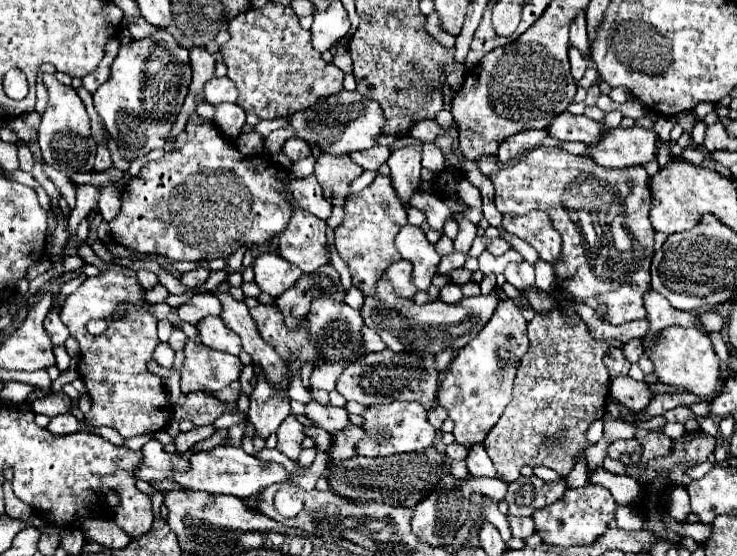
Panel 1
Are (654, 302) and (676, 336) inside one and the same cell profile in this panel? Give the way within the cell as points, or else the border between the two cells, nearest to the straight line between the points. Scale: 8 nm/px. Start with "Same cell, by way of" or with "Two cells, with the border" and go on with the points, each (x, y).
Two cells, with the border (649, 345), (655, 344), (656, 340), (659, 340), (667, 329), (674, 326), (697, 329), (699, 333), (704, 334)

